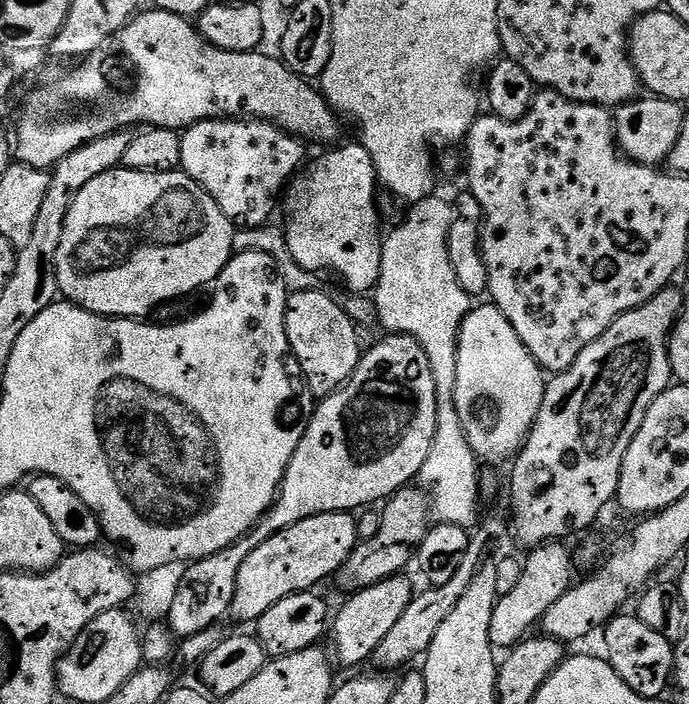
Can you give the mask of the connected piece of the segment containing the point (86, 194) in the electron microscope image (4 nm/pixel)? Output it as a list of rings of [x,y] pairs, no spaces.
[[[112,168],[106,174],[94,178],[94,182],[86,182],[82,190],[74,198],[70,210],[66,214],[66,222],[62,230],[62,242],[58,246],[56,255],[56,277],[58,278],[58,292],[67,303],[77,304],[80,308],[90,310],[99,316],[111,316],[113,318],[148,318],[155,308],[168,304],[171,300],[180,300],[199,288],[207,289],[215,285],[216,279],[222,274],[225,266],[232,261],[234,251],[232,249],[232,236],[234,233],[233,221],[218,210],[218,202],[206,194],[198,182],[191,180],[183,170],[174,172],[139,172],[133,168]]]

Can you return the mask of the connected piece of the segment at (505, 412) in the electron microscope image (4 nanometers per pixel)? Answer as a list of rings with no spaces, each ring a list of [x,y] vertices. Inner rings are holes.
[[[485,302],[481,308],[480,305],[473,307],[468,317],[462,322],[458,334],[456,362],[458,378],[454,386],[454,406],[458,410],[462,430],[466,430],[466,438],[470,446],[481,461],[511,461],[523,448],[528,432],[534,426],[534,418],[538,418],[546,383],[544,369],[532,357],[530,350],[526,350],[526,346],[518,338],[518,330],[510,326],[506,314],[502,314],[502,310],[498,310],[491,302]]]

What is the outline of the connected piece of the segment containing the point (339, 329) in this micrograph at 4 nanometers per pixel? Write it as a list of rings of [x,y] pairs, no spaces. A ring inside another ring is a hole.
[[[320,288],[293,292],[286,306],[286,334],[294,358],[304,371],[304,380],[313,397],[323,398],[337,392],[360,364],[362,347],[356,324],[348,312],[332,296]]]

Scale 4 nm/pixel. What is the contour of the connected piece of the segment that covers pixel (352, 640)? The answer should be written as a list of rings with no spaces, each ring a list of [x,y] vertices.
[[[407,575],[391,576],[389,580],[378,582],[374,586],[364,588],[360,592],[351,593],[348,600],[340,608],[340,613],[335,613],[330,624],[330,640],[336,643],[335,659],[345,664],[348,668],[356,668],[360,663],[371,661],[374,650],[378,650],[378,642],[390,634],[390,630],[397,624],[398,618],[406,606],[410,606],[414,595],[414,587],[407,580]]]

